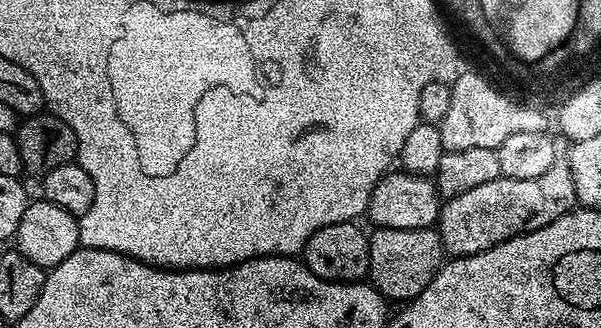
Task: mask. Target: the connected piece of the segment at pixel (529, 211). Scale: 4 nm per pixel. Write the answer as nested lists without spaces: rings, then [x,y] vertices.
[[[559,159],[544,175],[535,179],[499,176],[491,179],[491,183],[448,198],[442,204],[435,228],[450,258],[470,257],[512,237],[520,237],[522,233],[539,231],[547,227],[547,223],[555,223],[555,219],[570,213],[577,204],[571,167],[568,160]]]

